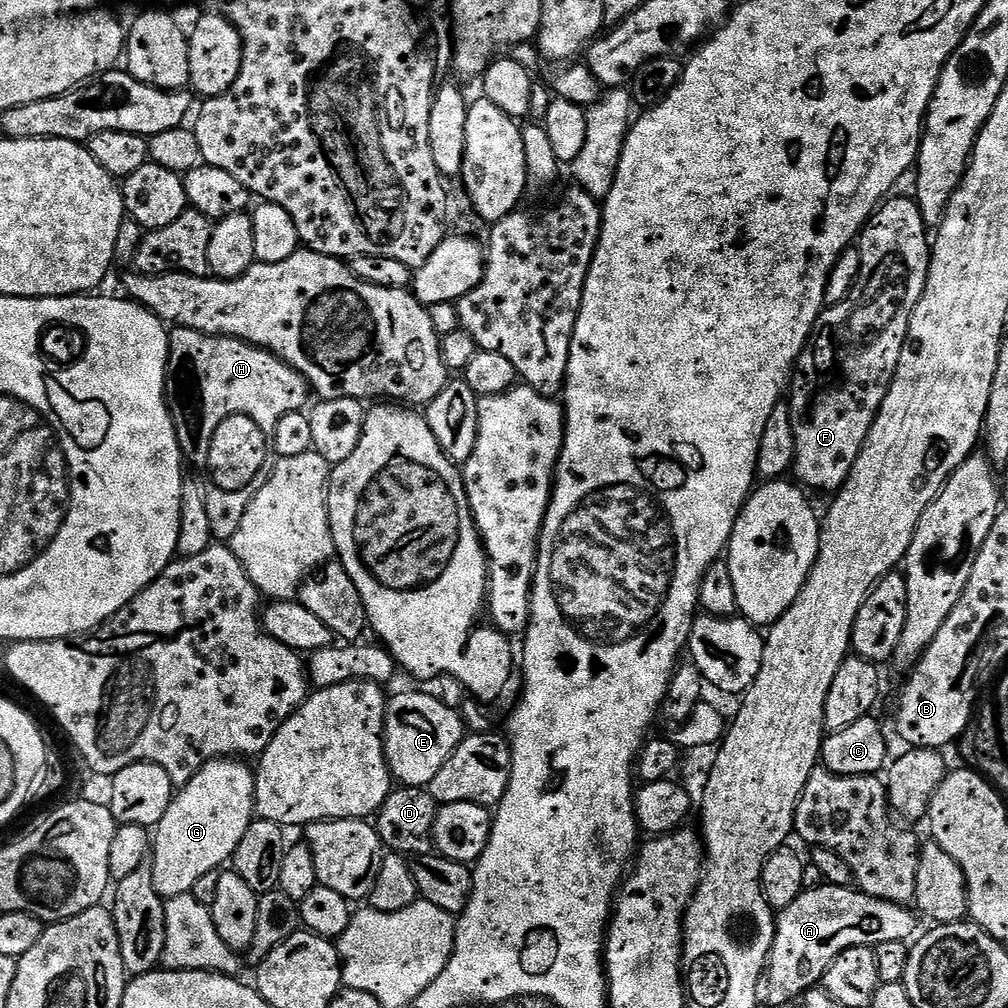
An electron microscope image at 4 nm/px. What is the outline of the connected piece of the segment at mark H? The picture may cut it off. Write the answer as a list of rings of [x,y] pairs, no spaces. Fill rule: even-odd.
[[[173,327],[168,333],[168,406],[172,410],[172,420],[176,423],[176,433],[180,450],[185,457],[196,458],[206,450],[214,430],[229,413],[250,414],[258,426],[271,436],[278,430],[278,422],[286,414],[299,412],[305,406],[310,389],[307,380],[299,376],[286,361],[280,360],[257,344],[248,344],[245,340],[235,340],[232,336],[206,336],[193,328]]]

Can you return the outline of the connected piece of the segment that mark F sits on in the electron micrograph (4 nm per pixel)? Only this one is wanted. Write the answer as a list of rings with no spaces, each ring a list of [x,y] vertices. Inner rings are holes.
[[[911,195],[908,196],[896,196],[885,199],[884,203],[880,205],[872,214],[872,219],[864,225],[859,237],[858,247],[860,250],[860,273],[866,274],[868,268],[876,266],[876,264],[882,264],[882,260],[888,260],[888,258],[902,258],[908,266],[908,282],[906,282],[906,302],[904,306],[900,308],[896,320],[892,322],[892,326],[886,330],[886,334],[876,342],[876,346],[870,350],[870,352],[862,352],[858,354],[856,358],[852,358],[848,362],[848,380],[842,380],[842,382],[850,382],[846,386],[840,384],[840,380],[832,380],[832,386],[830,386],[830,374],[826,372],[820,372],[822,376],[816,376],[818,370],[826,370],[832,362],[832,354],[828,352],[828,348],[824,348],[822,340],[826,340],[826,332],[838,324],[838,316],[840,314],[846,314],[850,308],[848,304],[842,306],[838,310],[838,306],[827,306],[824,311],[820,313],[820,317],[814,322],[812,327],[812,333],[808,336],[808,344],[805,345],[800,352],[800,356],[796,359],[796,367],[792,374],[790,381],[790,395],[786,400],[786,407],[788,410],[788,417],[792,420],[792,430],[794,432],[794,446],[796,447],[796,461],[792,464],[792,472],[795,479],[799,481],[805,489],[811,490],[813,488],[816,492],[829,492],[829,494],[835,494],[843,488],[844,483],[848,481],[848,475],[850,470],[854,466],[854,462],[858,458],[860,451],[858,446],[864,446],[868,435],[858,432],[858,426],[864,428],[864,396],[870,396],[870,378],[872,378],[872,413],[876,416],[878,410],[882,406],[882,402],[886,398],[888,388],[892,385],[892,379],[896,373],[896,367],[898,366],[898,358],[902,354],[902,346],[906,342],[906,334],[908,333],[908,327],[910,326],[910,318],[912,317],[912,311],[914,306],[918,306],[918,302],[922,298],[922,290],[926,286],[926,278],[928,277],[928,267],[932,264],[932,250],[930,247],[930,232],[924,223],[922,214],[920,213],[920,207],[917,206],[915,199]],[[814,388],[818,390],[818,396],[816,396],[816,402],[812,402],[812,392]]]

